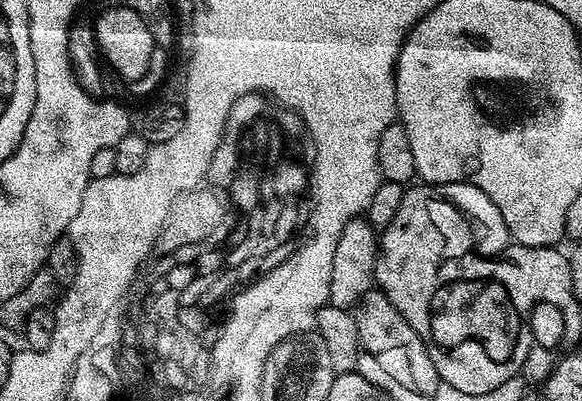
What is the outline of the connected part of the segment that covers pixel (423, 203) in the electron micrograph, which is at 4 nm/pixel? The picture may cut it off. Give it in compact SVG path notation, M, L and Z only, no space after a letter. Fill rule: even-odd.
M421 184L406 189L403 204L399 206L399 212L395 212L395 220L391 220L391 224L380 235L379 257L373 273L376 289L383 291L387 300L391 300L395 308L399 308L403 320L407 320L407 324L411 324L411 328L415 328L415 332L420 335L427 326L429 298L433 302L437 290L441 290L445 286L445 280L453 276L445 274L445 262L437 264L439 258L435 256L441 256L441 250L429 248L429 240L439 240L437 246L441 248L441 238L428 236L437 234L437 230L431 224L429 194L424 189L428 190Z

